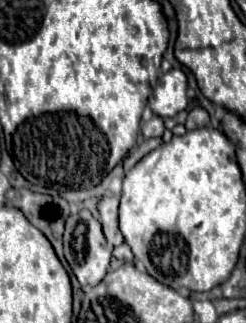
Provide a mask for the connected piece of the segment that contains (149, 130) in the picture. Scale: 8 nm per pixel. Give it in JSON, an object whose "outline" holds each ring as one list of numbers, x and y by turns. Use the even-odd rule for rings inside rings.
{"outline":[[153,115,151,121,143,123,143,129,141,129,141,133,143,133,145,139,149,139,149,137,161,137,163,131,165,131,165,127,163,127,163,119,157,117,157,115]]}

